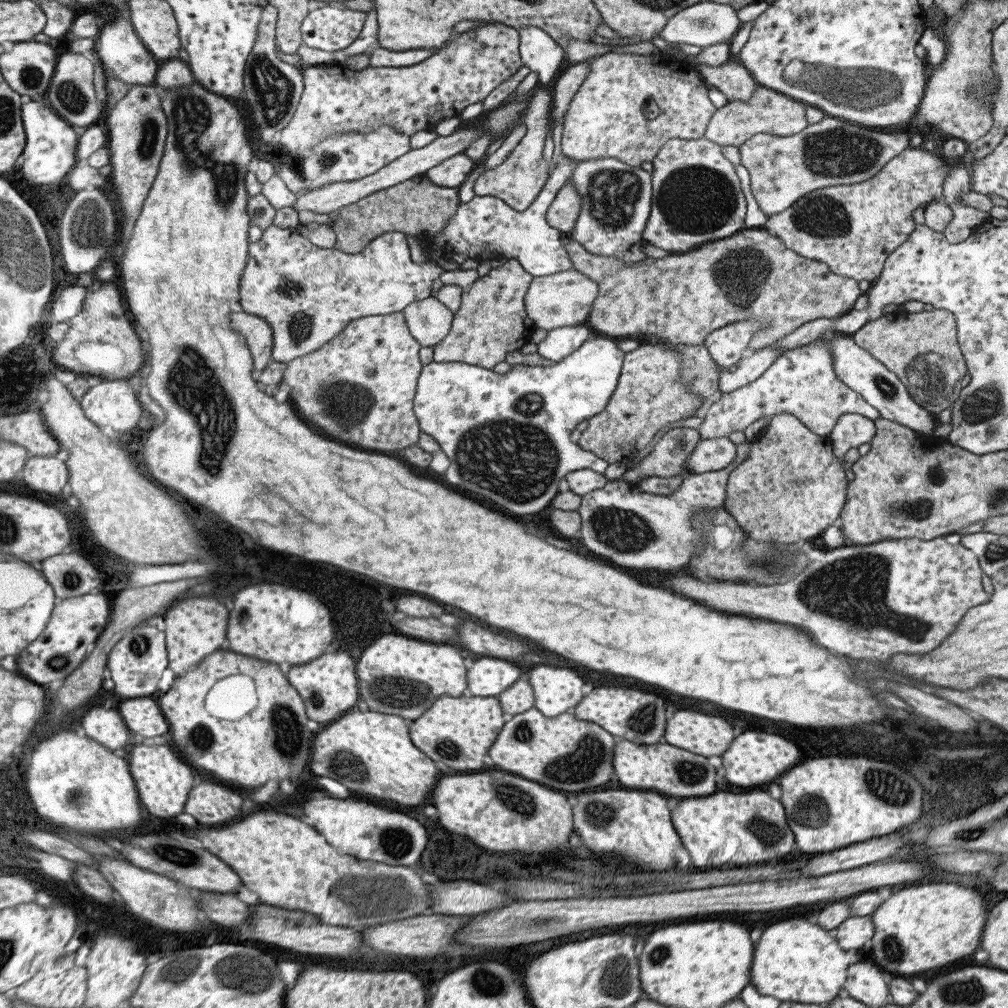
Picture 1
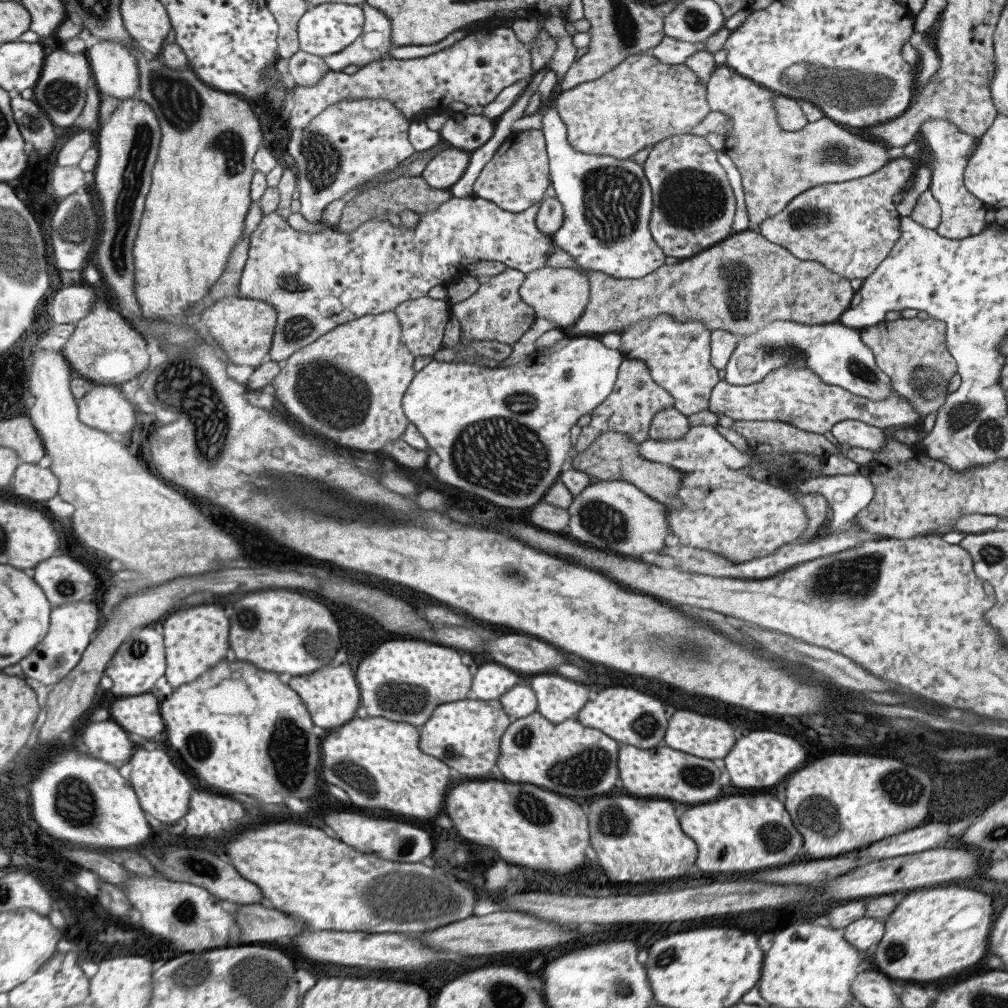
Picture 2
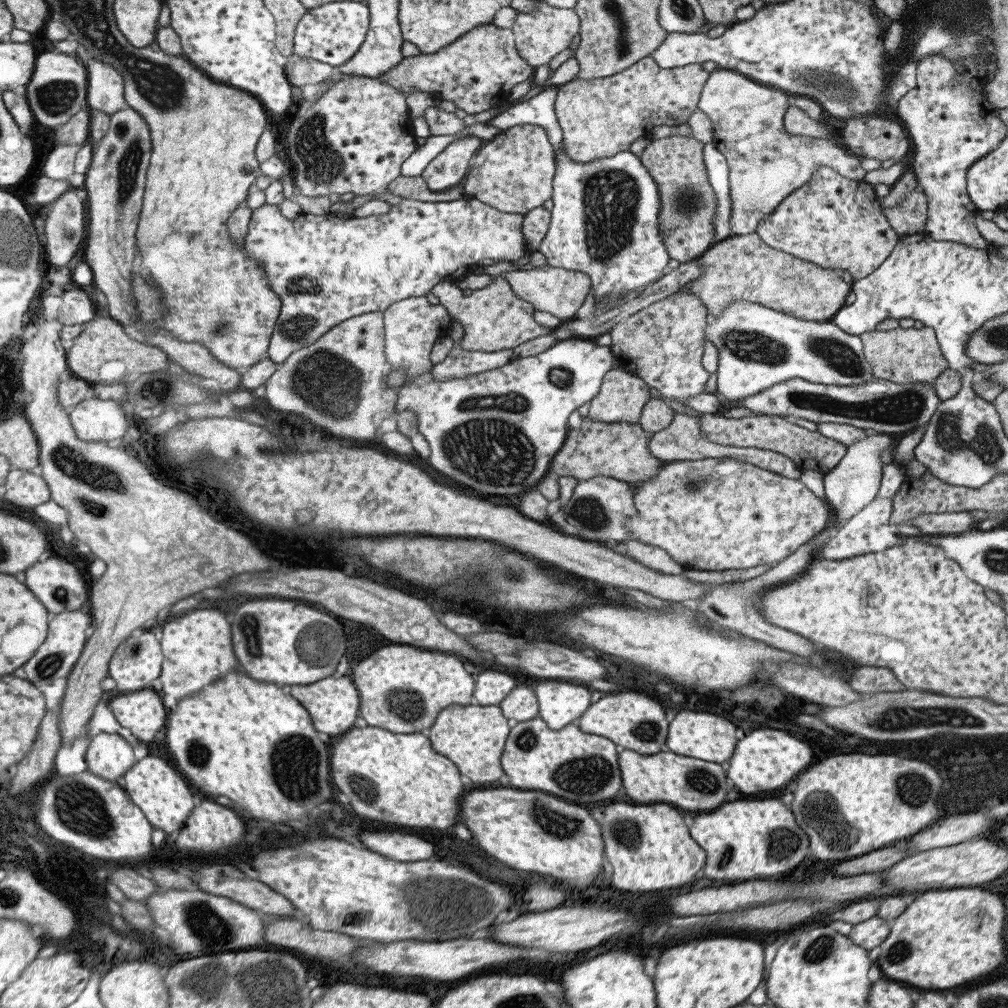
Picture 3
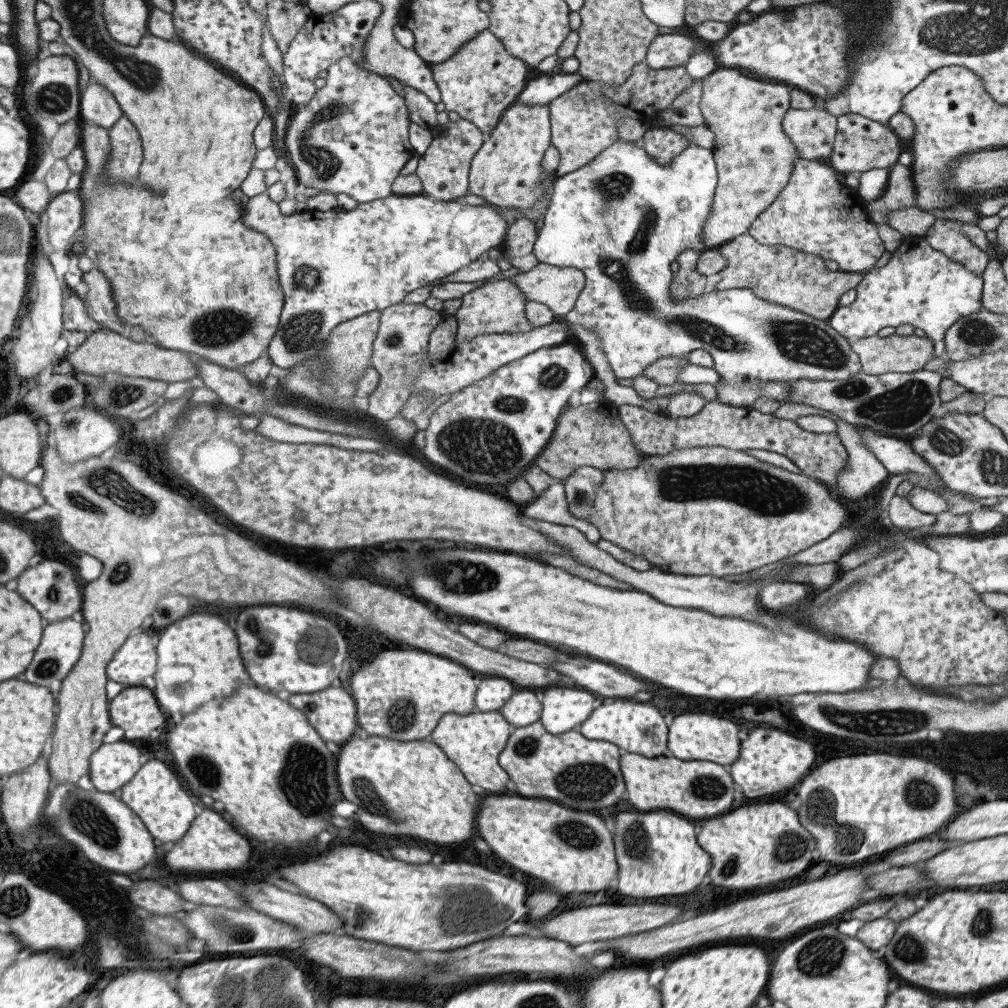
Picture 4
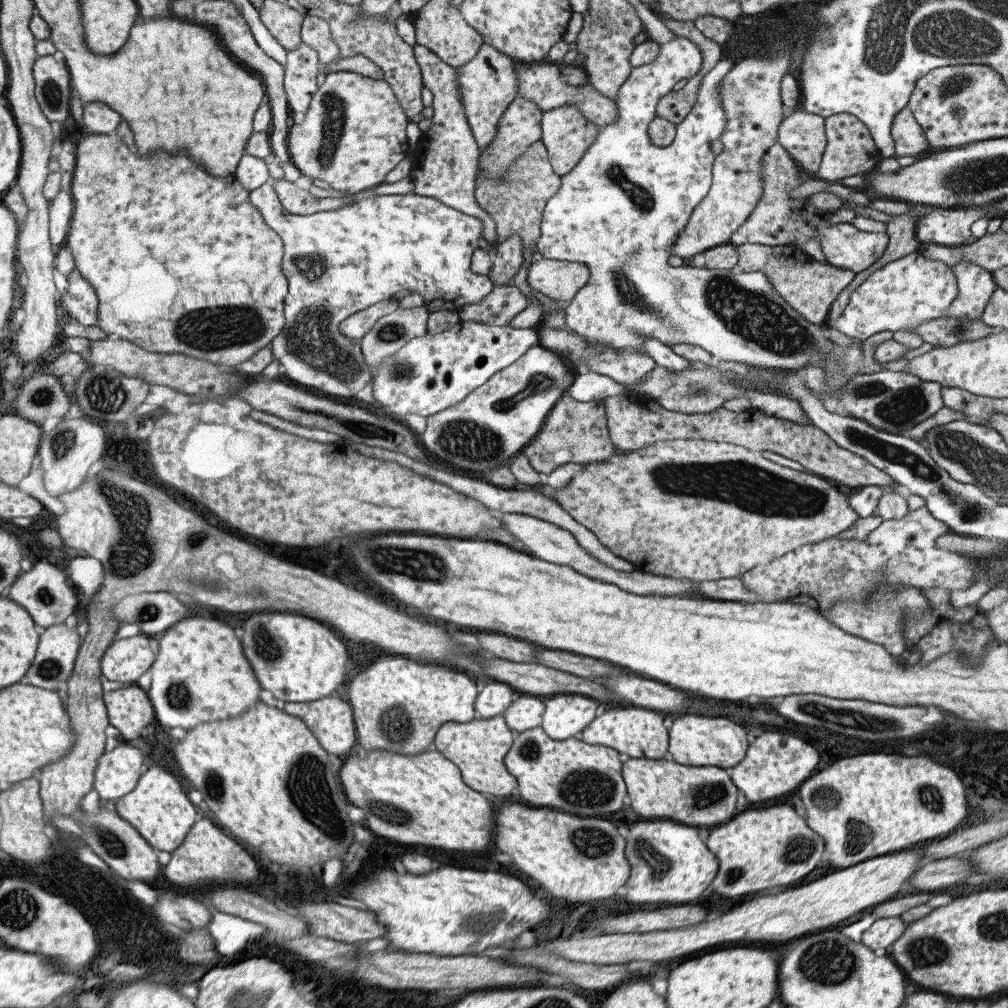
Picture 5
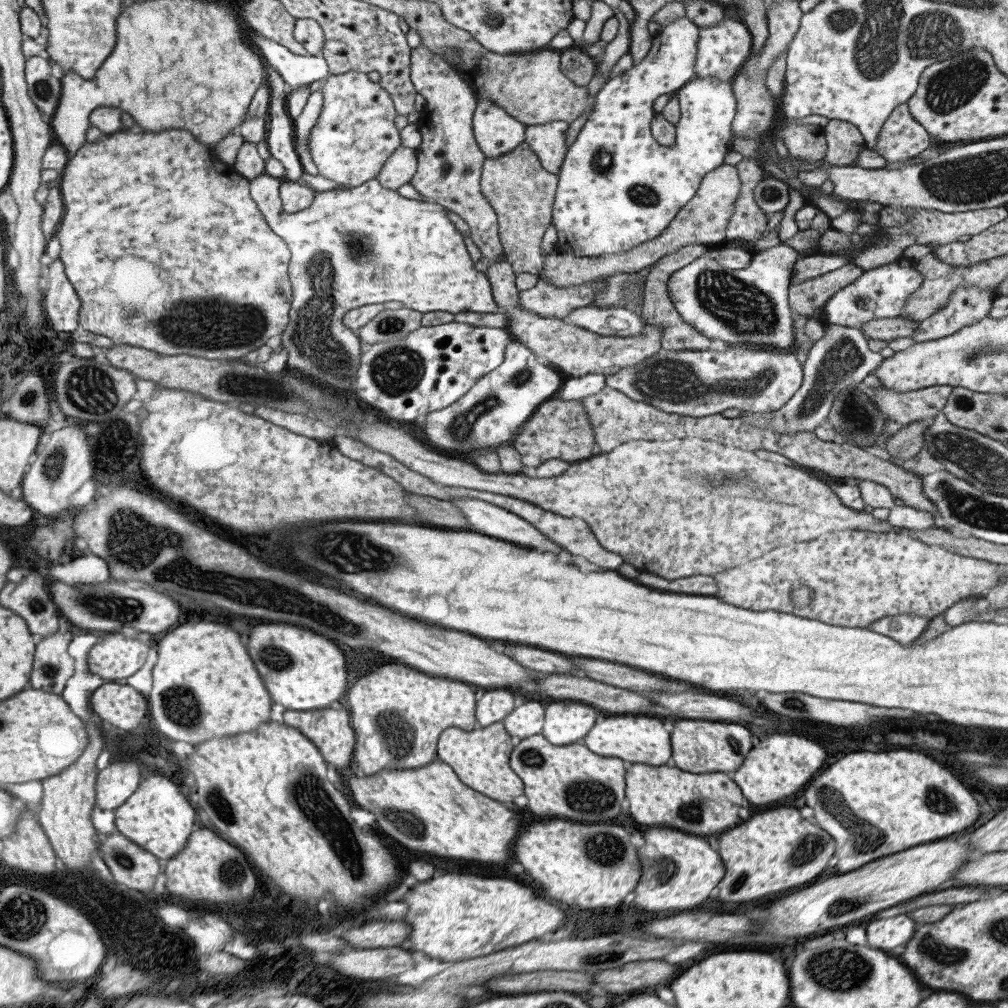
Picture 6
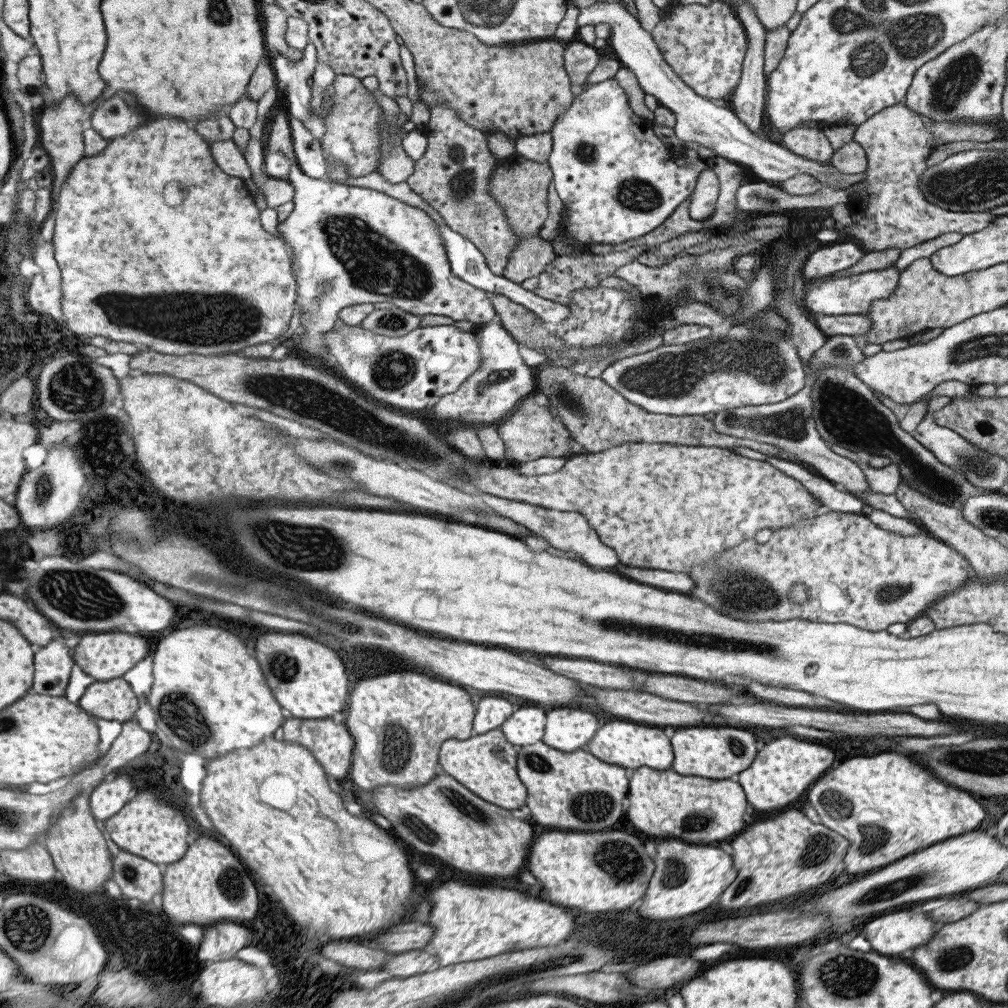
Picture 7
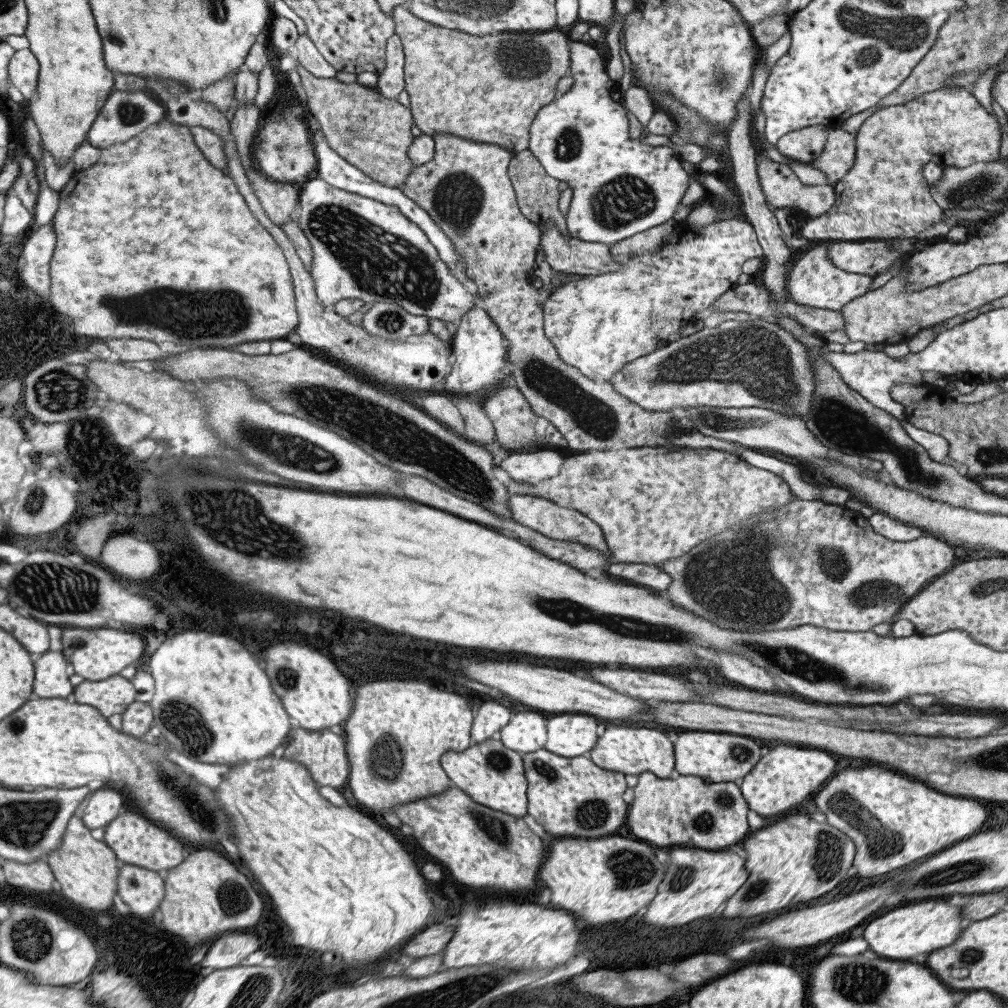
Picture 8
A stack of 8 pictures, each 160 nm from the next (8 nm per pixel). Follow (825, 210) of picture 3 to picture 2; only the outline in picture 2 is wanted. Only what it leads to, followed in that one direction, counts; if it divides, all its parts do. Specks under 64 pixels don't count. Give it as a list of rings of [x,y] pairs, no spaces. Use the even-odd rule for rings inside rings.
[[[899,157],[888,160],[870,175],[841,183],[818,184],[799,193],[777,214],[762,220],[759,223],[759,233],[765,240],[786,248],[799,260],[817,262],[849,280],[867,278],[899,239],[900,216],[895,208],[893,196],[902,194],[903,189],[914,177],[914,170],[915,164],[909,157]]]

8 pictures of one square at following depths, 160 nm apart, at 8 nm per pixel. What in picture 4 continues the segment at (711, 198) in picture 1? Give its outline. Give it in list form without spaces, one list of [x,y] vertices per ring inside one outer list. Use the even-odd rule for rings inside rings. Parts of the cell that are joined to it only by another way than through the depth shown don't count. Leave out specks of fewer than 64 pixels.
[[[659,125],[656,128],[646,129],[640,145],[657,164],[664,166],[672,162],[682,150],[685,150],[688,140],[673,129]],[[686,248],[675,257],[678,273],[670,282],[670,288],[676,297],[698,296],[703,292],[705,277],[695,270],[699,252]]]

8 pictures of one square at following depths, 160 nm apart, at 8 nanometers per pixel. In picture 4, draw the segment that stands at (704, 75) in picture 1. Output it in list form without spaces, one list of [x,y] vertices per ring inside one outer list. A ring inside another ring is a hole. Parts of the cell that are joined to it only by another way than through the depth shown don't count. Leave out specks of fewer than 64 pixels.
[[[716,67],[703,78],[699,110],[706,125],[714,134],[712,153],[717,182],[710,214],[701,228],[704,250],[717,248],[735,237],[747,233],[750,224],[771,204],[788,183],[794,162],[800,158],[791,139],[782,131],[781,121],[789,106],[789,86],[747,77],[743,71]]]

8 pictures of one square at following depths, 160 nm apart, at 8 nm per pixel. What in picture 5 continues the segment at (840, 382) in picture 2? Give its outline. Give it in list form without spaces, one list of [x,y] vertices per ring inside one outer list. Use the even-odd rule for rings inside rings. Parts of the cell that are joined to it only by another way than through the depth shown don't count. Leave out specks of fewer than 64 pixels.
[[[679,35],[674,37],[660,44],[655,60],[631,69],[612,100],[617,106],[618,117],[611,124],[600,127],[594,143],[578,163],[560,177],[559,188],[548,198],[542,210],[536,252],[542,258],[584,264],[589,271],[584,285],[565,304],[564,317],[568,330],[576,332],[587,344],[628,348],[633,352],[646,352],[640,336],[650,336],[668,347],[672,344],[699,346],[710,356],[715,356],[722,365],[748,365],[798,374],[806,364],[821,368],[827,353],[835,345],[824,335],[824,325],[807,322],[773,290],[762,272],[718,270],[685,264],[671,267],[667,264],[670,248],[688,223],[688,216],[709,190],[715,156],[709,146],[713,140],[720,138],[726,123],[719,105],[720,80],[733,66],[731,60],[721,59],[707,71],[701,77],[694,105],[676,124],[672,143],[663,148],[653,146],[646,128],[654,117],[657,102],[670,92],[675,82],[683,78],[689,80],[702,63],[701,51],[693,40]]]

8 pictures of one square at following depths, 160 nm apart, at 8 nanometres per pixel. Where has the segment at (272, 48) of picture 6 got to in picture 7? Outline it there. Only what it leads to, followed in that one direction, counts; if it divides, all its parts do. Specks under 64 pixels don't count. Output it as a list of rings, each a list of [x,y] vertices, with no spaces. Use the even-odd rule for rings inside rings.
[[[313,44],[301,51],[298,61],[290,61],[281,53],[269,52],[270,67],[277,85],[285,90],[287,116],[294,116],[310,133],[314,140],[320,142],[324,126],[322,116],[316,116],[311,109],[311,89],[307,80],[312,78],[316,63],[316,50]]]

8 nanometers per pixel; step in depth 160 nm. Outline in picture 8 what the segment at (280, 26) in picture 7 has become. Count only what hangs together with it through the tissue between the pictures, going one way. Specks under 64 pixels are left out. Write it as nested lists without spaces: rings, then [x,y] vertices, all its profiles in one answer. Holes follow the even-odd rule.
[[[301,66],[297,67],[297,71],[300,76],[301,88],[299,90],[302,94],[302,105],[305,105],[305,108],[317,120],[328,147],[371,180],[389,188],[400,188],[413,168],[406,153],[413,138],[409,131],[412,124],[410,109],[405,108],[395,99],[383,98],[375,87],[363,87],[356,82],[343,83],[335,77],[317,79]]]

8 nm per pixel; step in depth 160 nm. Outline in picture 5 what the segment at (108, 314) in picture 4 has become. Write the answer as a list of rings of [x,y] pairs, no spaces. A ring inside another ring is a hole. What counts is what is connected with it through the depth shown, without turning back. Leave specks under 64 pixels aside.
[[[77,269],[70,274],[68,281],[68,288],[63,291],[60,303],[64,321],[77,319],[84,325],[99,324],[100,300],[93,284]]]

